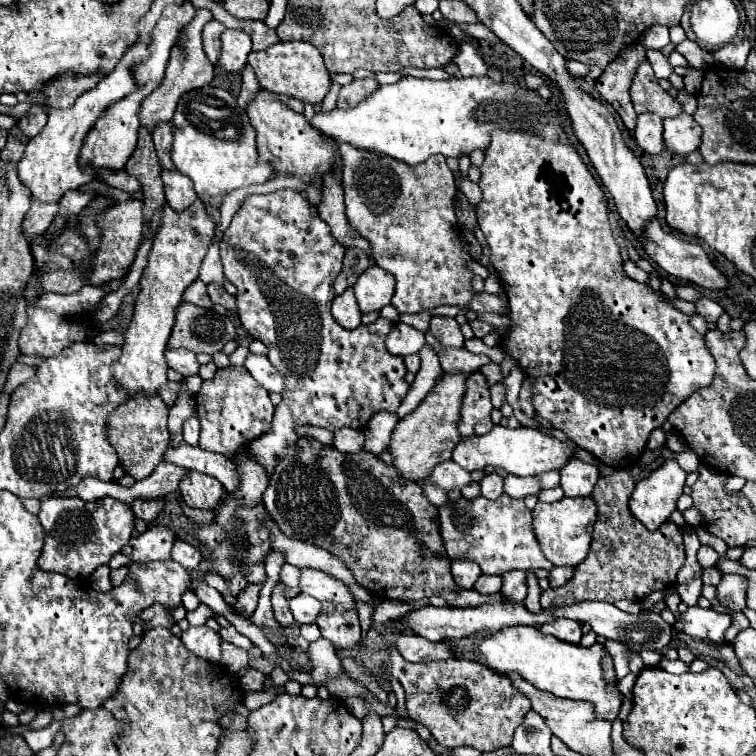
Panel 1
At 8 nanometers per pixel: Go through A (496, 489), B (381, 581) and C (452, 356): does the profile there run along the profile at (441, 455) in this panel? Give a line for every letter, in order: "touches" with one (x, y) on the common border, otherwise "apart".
A: apart
B: touches (403, 477)
C: touches (454, 374)

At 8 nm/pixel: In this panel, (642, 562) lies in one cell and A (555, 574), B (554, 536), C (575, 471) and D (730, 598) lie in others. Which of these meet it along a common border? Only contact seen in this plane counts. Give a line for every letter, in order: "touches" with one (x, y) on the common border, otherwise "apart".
A: touches (566, 583)
B: touches (591, 532)
C: touches (594, 486)
D: apart

